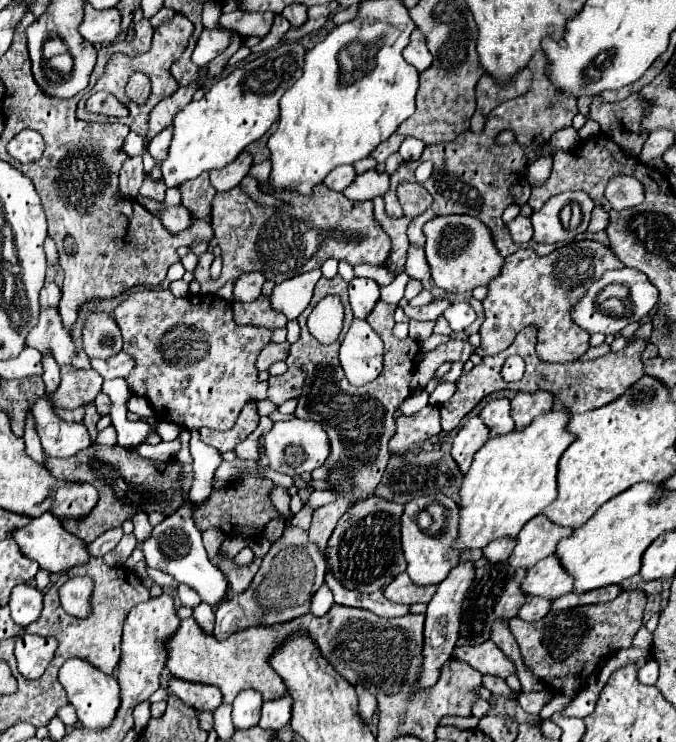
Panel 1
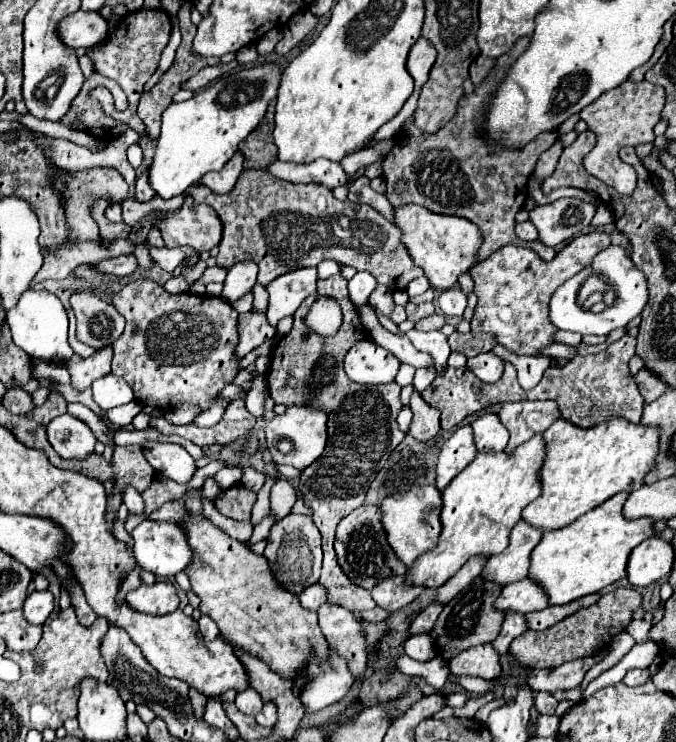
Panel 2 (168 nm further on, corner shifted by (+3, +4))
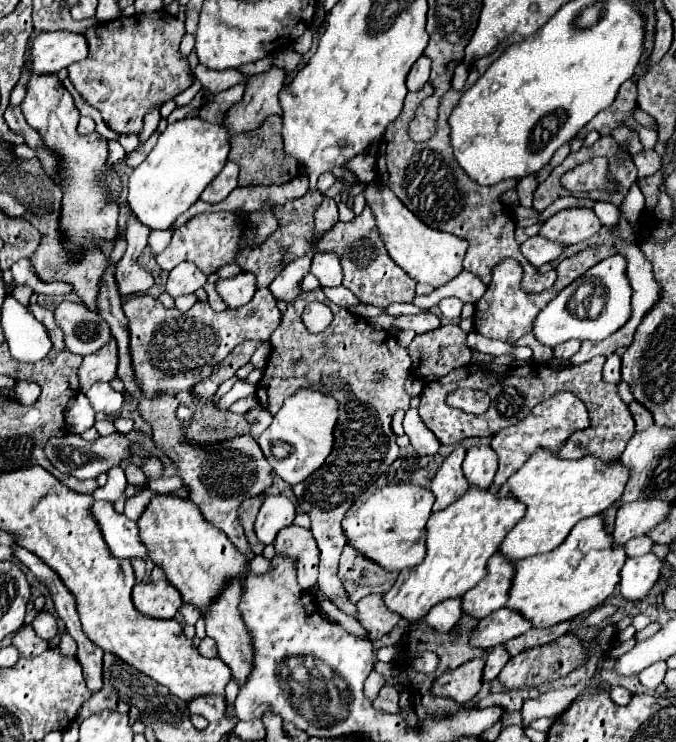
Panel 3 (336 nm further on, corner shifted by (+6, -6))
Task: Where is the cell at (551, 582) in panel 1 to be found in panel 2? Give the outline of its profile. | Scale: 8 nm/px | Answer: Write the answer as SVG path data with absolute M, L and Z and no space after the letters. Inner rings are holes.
M529 578L521 582L513 582L513 586L505 586L495 600L495 608L501 612L527 614L527 612L543 610L545 606L547 606L545 594L541 594L541 588L533 586Z

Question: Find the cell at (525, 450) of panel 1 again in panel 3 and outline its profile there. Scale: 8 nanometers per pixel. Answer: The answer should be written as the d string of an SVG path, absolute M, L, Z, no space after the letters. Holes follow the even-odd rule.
M468 488L450 508L432 512L428 524L426 524L426 546L428 546L428 554L424 558L422 564L402 570L396 584L390 588L390 592L384 594L384 604L392 610L398 612L402 618L408 618L410 622L420 620L434 604L446 600L446 598L454 598L454 596L462 596L466 594L470 588L474 588L482 576L486 576L486 564L488 558L498 552L502 540L506 538L506 534L516 526L516 522L524 516L526 506L514 498L514 496L500 496L498 488L488 488L486 492L482 492L480 488Z

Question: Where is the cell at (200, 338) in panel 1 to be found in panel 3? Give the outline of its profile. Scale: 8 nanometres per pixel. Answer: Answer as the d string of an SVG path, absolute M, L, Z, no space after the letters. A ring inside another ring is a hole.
M268 288L256 290L254 298L236 310L224 310L214 312L208 302L196 302L188 312L168 310L164 308L156 298L148 294L134 294L124 302L124 312L128 318L128 330L130 330L130 358L134 368L134 380L138 380L138 386L142 388L142 396L176 396L178 392L192 392L194 384L202 382L206 376L212 374L212 370L244 340L269 340L272 332L280 324L280 310L276 306L274 296Z

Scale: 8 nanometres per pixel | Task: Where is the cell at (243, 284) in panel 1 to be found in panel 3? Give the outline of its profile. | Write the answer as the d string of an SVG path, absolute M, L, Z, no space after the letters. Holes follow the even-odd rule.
M240 272L234 278L220 278L216 282L216 292L226 302L228 308L240 308L248 304L256 292L256 280L252 272Z

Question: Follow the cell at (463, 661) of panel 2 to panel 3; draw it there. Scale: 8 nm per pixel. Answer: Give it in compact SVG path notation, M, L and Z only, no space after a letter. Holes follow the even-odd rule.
M470 660L456 670L442 674L432 686L434 694L454 698L460 704L470 702L482 686L482 664L484 660Z

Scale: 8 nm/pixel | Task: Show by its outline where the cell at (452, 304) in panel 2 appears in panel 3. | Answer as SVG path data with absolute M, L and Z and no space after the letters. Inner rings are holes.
M444 298L440 304L440 314L448 320L454 320L454 318L460 318L460 312L462 312L462 302L458 298Z

